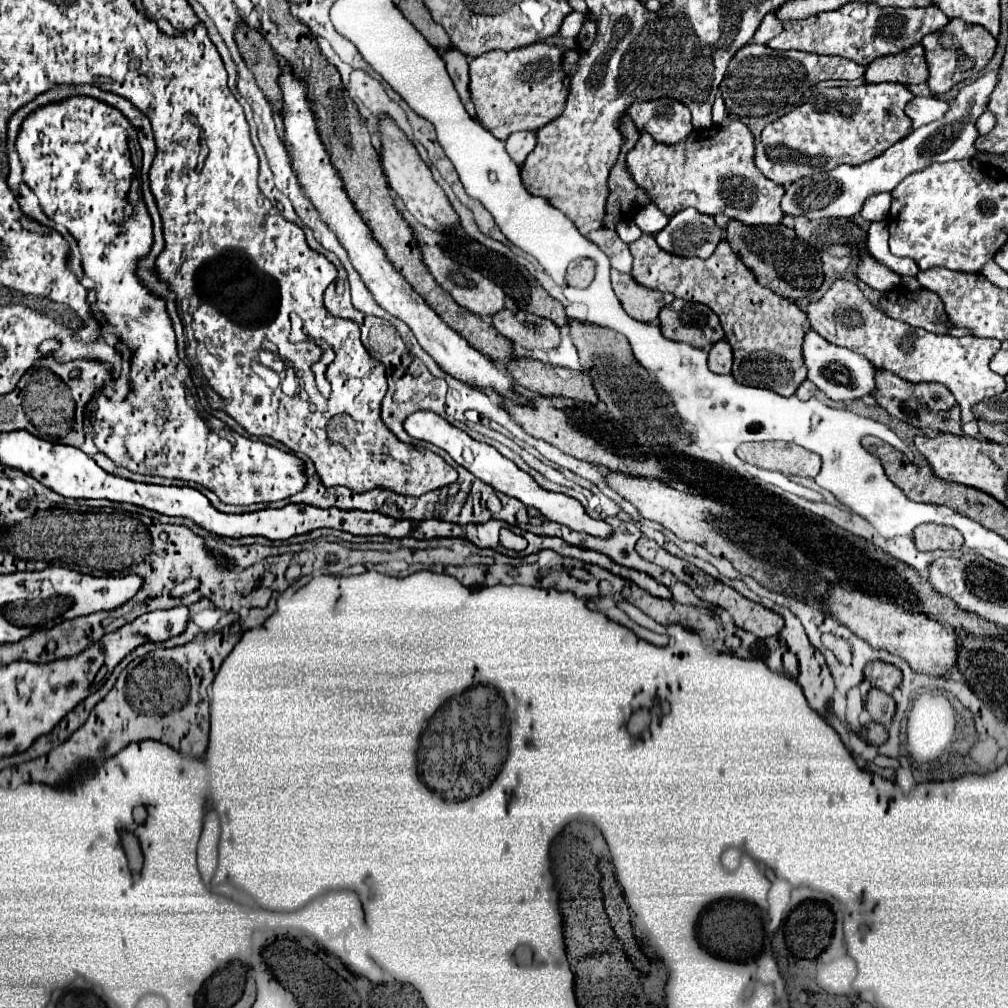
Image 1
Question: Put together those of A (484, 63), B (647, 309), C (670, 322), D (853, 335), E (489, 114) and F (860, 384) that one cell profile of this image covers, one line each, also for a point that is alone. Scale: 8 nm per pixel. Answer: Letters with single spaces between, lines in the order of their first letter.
A E
B
C
D
F

